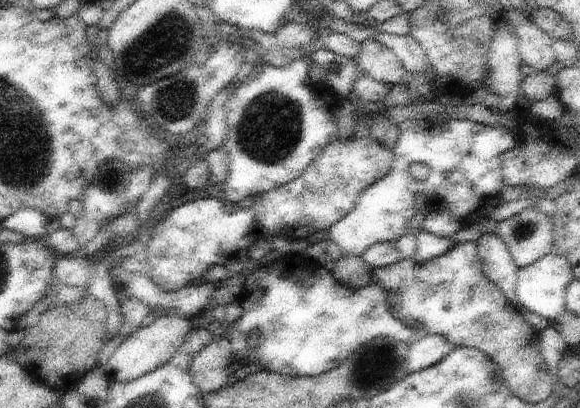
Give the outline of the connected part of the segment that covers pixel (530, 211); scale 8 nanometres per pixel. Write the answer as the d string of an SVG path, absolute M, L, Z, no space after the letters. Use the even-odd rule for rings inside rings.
M537 207L523 209L498 222L495 233L507 244L519 268L535 263L552 251L552 219Z

